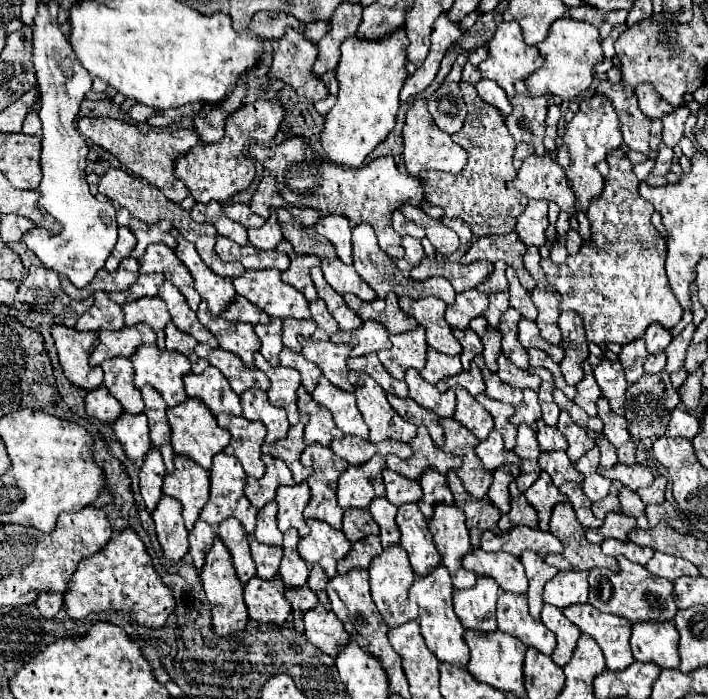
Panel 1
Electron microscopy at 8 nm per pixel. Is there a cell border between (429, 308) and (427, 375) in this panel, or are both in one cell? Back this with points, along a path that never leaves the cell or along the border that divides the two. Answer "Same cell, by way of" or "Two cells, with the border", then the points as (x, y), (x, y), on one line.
Two cells, with the border (429, 346), (433, 347), (434, 349), (437, 349), (438, 351), (440, 351), (440, 353), (445, 353), (446, 355), (460, 356)

